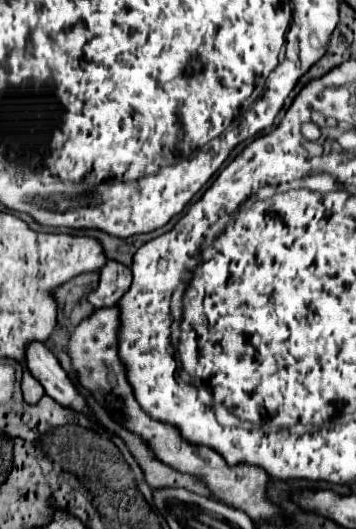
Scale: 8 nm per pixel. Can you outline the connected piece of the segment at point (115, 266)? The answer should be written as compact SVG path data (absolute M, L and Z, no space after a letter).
M110 259L104 269L100 271L100 285L94 293L88 295L88 301L94 307L116 307L122 299L122 295L128 291L132 283L130 269L114 259Z

